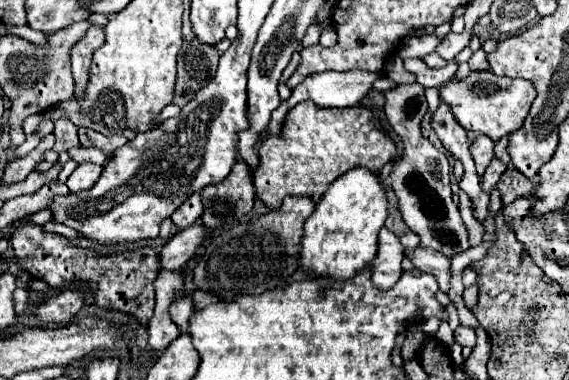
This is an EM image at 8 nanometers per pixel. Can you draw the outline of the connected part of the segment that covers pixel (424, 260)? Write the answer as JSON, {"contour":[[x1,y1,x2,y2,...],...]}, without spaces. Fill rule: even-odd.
{"contour":[[417,247,415,251,407,251,407,255,411,257,411,261,415,263,417,269,437,277,439,289,443,293,449,293,449,289,451,289,451,285,449,285,449,279,451,279,451,259,449,257,445,257,439,251,421,249,421,247]]}

